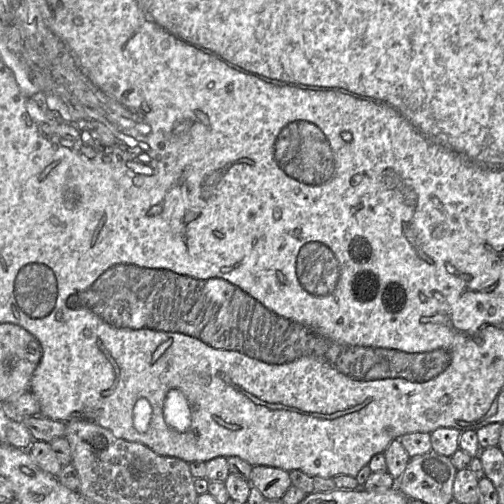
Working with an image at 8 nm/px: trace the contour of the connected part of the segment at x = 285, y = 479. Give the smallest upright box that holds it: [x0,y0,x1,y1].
[250,466,292,500]

